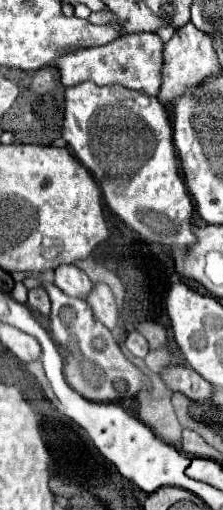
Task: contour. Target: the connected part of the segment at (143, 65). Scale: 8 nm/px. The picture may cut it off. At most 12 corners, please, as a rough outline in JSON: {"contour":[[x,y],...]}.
{"contour":[[121,34],[55,60],[63,86],[121,84],[157,96],[157,34]]}

